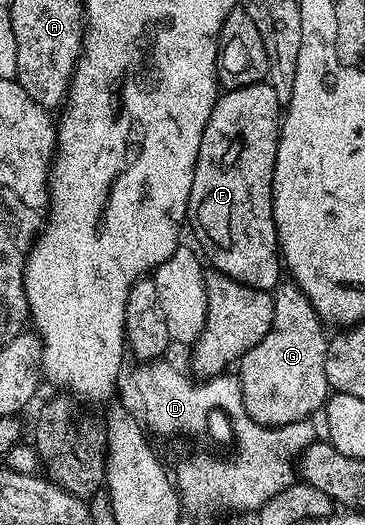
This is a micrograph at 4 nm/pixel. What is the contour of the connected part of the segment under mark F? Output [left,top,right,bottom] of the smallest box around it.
[188,83,280,291]

